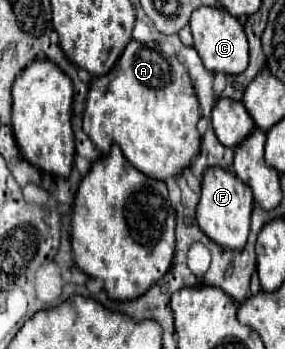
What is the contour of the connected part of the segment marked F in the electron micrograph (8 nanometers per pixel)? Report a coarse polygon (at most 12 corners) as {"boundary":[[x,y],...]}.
{"boundary":[[231,172],[203,176],[197,222],[219,246],[243,250],[253,194]]}

